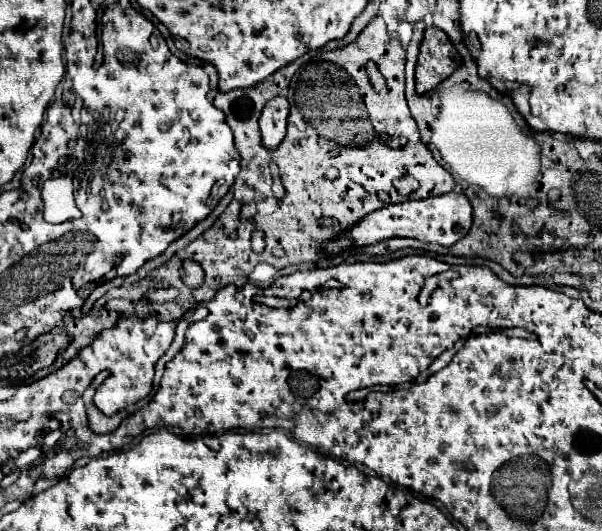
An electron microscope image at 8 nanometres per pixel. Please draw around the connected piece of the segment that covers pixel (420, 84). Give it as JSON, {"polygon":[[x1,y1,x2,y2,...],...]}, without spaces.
{"polygon":[[426,28,424,30,424,38,420,44,420,54,418,54,418,70,416,70,416,92,418,94,426,94,430,90,434,90,440,82,444,82,458,66,460,66,460,58,452,58,450,52,454,52,454,46,450,44,448,36,438,30,438,28]]}

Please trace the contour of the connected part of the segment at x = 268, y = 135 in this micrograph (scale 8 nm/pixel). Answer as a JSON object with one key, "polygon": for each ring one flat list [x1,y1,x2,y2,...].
{"polygon":[[282,96,272,98,260,116,260,132,266,148,276,148,286,136,286,118,288,118,288,100]]}

